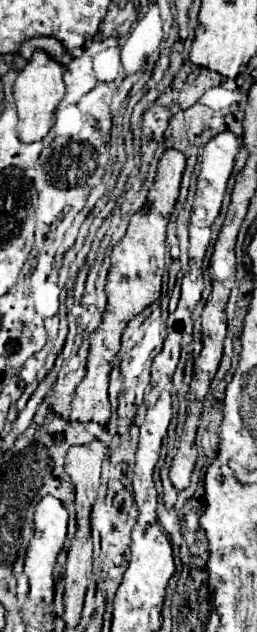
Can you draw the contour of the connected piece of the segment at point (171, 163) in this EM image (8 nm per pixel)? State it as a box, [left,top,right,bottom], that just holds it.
[70,149,186,425]

